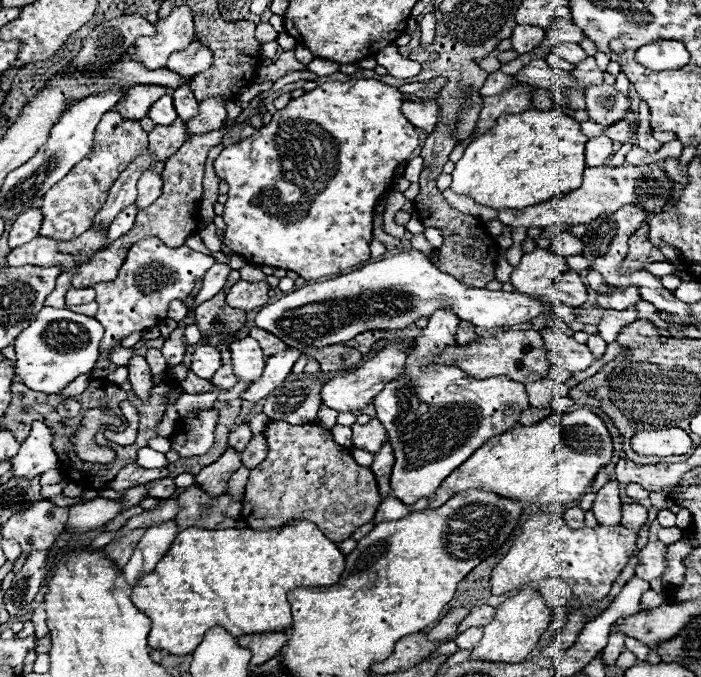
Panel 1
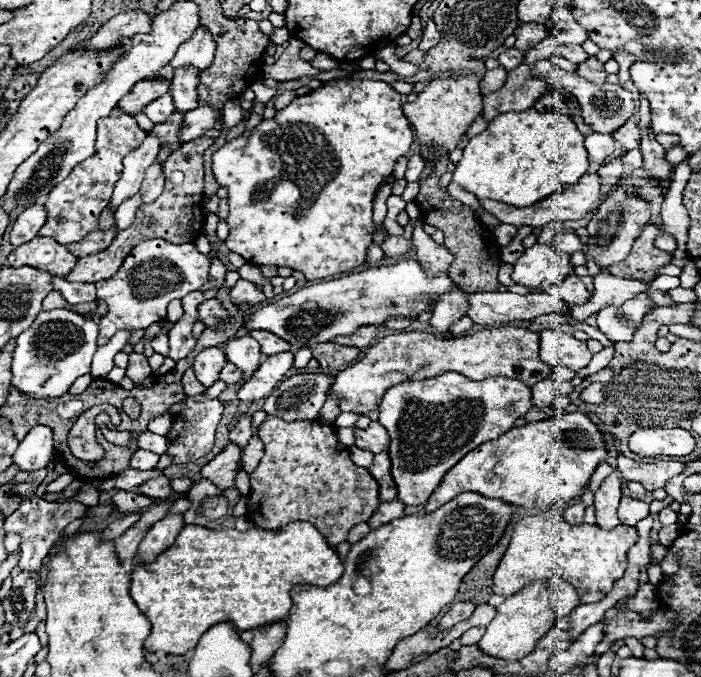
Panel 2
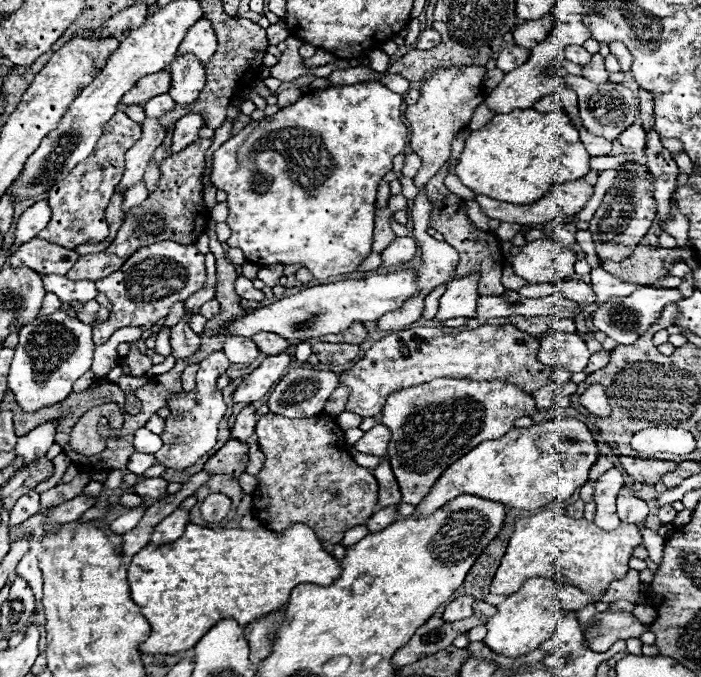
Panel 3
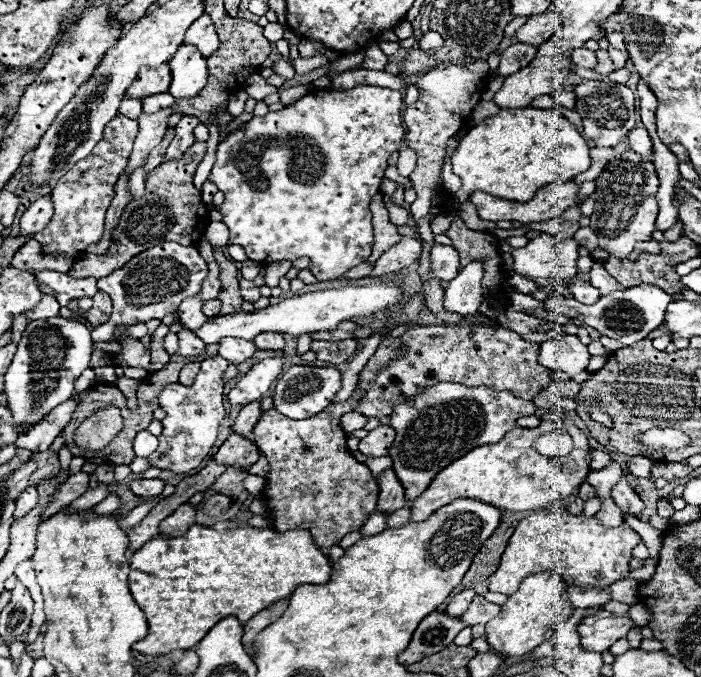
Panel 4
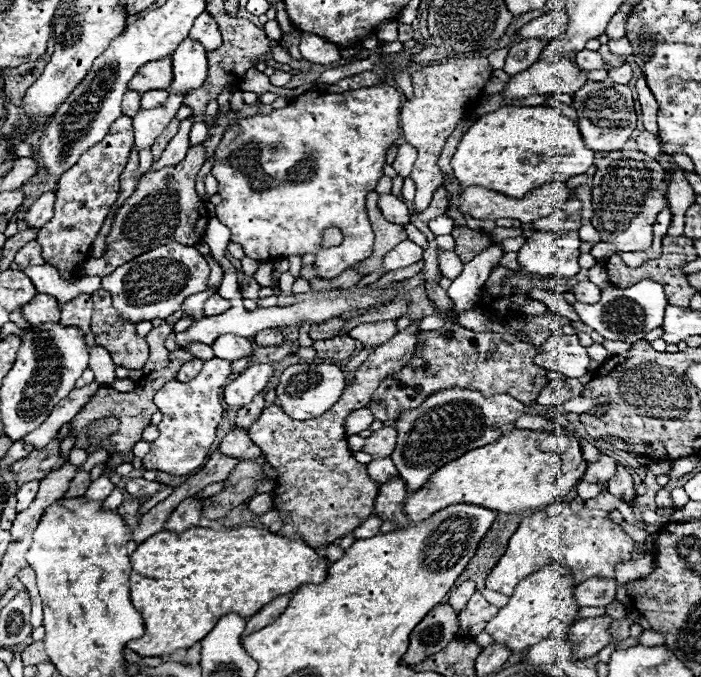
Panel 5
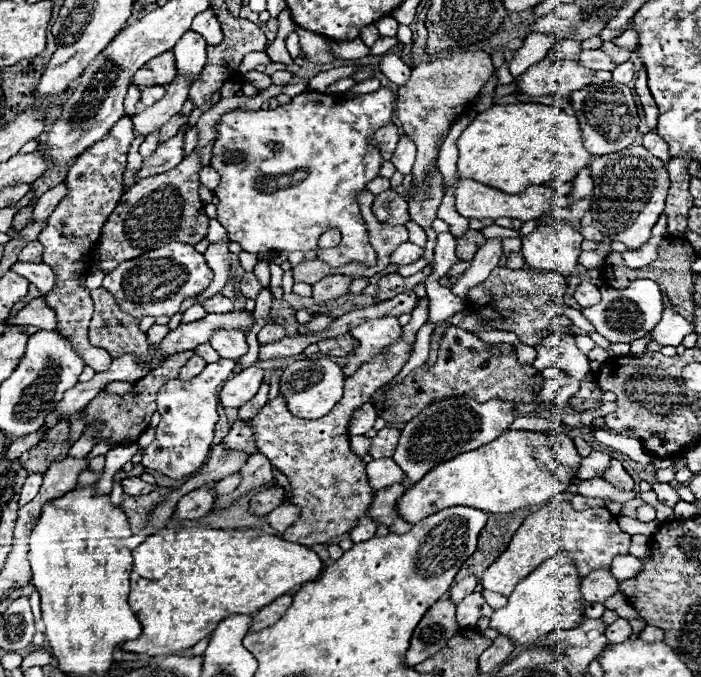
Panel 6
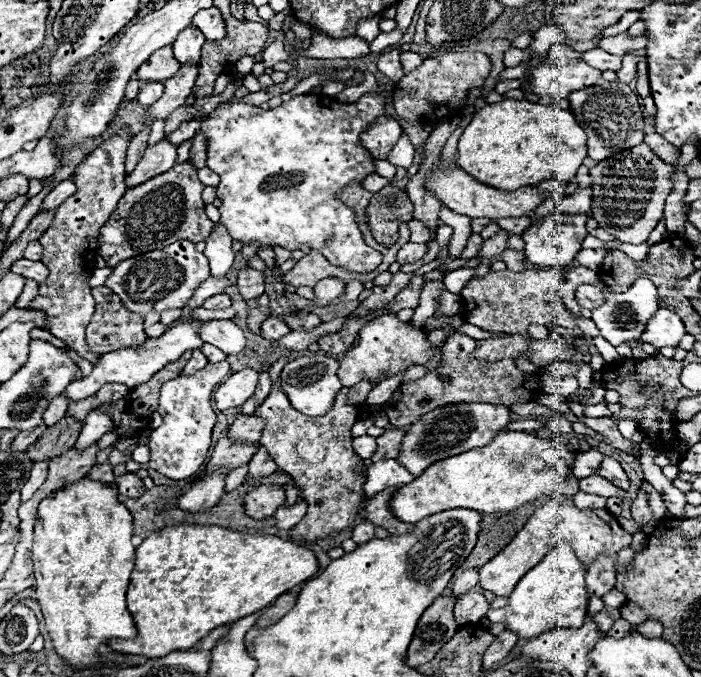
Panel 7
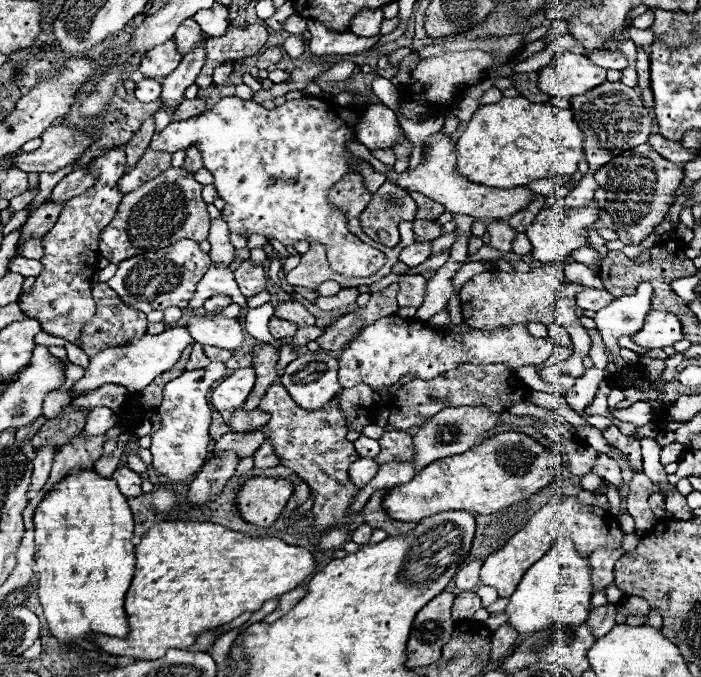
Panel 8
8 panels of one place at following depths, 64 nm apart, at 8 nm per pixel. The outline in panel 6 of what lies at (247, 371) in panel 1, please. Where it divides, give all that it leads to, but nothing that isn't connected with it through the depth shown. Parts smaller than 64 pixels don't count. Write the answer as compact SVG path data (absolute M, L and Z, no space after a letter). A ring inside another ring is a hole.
M216 330L216 332L212 332L210 344L214 346L214 350L222 358L236 360L236 358L242 358L248 352L244 332L236 332L236 330Z

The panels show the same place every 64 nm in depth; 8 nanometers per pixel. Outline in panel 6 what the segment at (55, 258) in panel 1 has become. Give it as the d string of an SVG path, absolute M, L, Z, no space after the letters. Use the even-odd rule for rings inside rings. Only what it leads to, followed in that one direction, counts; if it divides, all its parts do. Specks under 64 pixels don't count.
M30 242L18 256L18 260L24 262L42 262L42 244L40 242Z

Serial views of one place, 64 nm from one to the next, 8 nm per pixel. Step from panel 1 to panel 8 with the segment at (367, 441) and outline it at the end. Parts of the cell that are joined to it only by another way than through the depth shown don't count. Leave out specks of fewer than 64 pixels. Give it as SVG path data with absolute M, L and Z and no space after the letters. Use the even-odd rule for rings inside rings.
M390 430L384 432L380 442L380 454L374 458L378 464L388 464L388 462L410 462L414 458L414 444L412 444L412 434L400 432L400 430Z

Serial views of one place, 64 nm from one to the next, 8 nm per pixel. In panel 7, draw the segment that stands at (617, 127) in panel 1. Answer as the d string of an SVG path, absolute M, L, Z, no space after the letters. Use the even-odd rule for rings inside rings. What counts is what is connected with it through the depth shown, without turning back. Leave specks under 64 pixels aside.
M650 132L644 136L644 142L668 164L676 164L680 158L680 148L672 148L672 144L668 144L668 140L664 140L660 134Z

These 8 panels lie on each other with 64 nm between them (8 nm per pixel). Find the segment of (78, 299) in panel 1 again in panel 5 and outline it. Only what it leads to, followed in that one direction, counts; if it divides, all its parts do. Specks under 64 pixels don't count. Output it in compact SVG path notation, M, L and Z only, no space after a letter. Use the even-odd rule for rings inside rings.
M42 264L42 266L28 266L28 268L20 268L20 272L24 272L32 284L36 284L36 290L42 294L50 294L56 300L60 300L62 304L76 298L80 292L92 294L100 288L100 276L84 276L80 280L72 280L66 282L60 278L60 274L56 272L54 266L50 264Z

